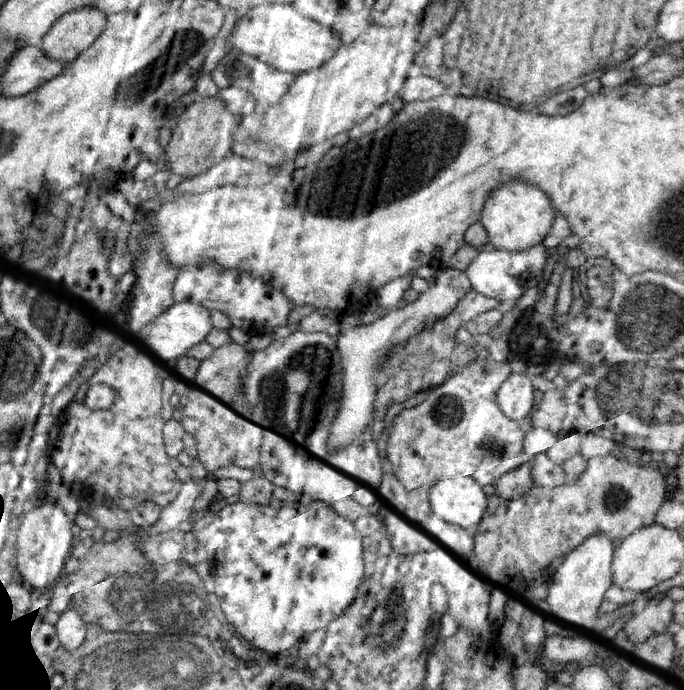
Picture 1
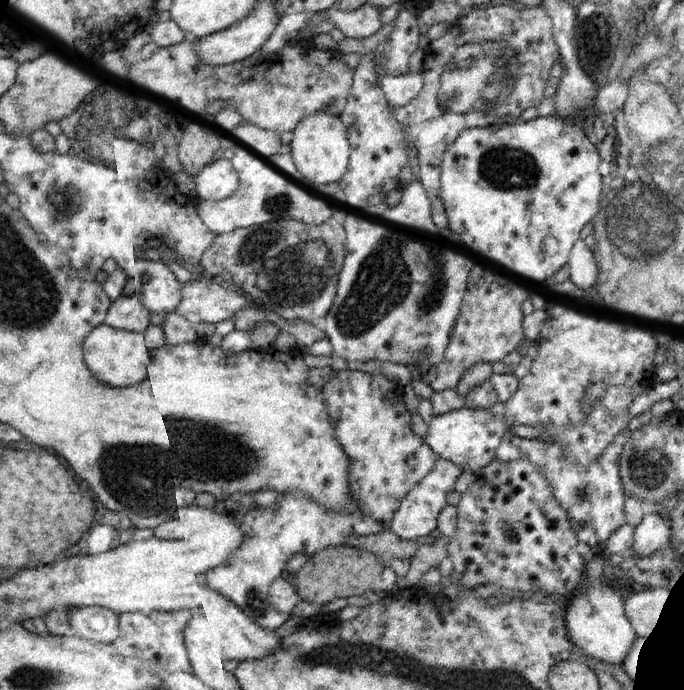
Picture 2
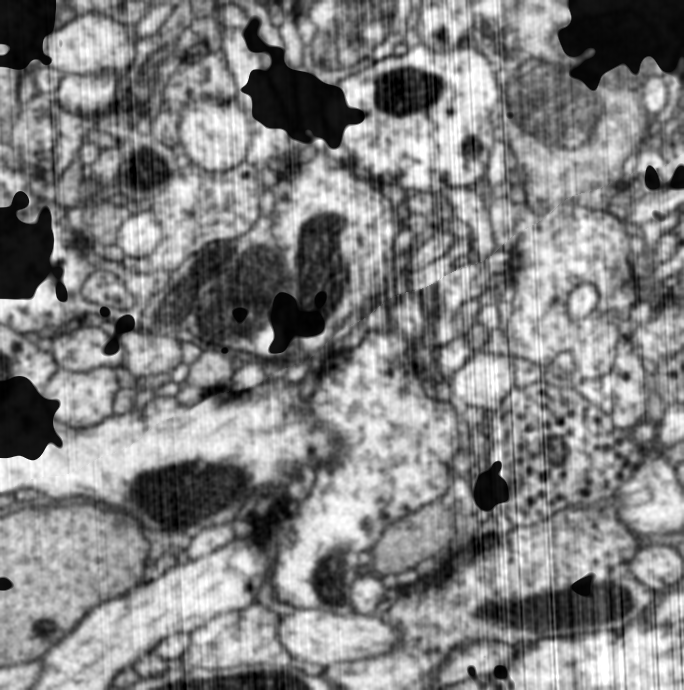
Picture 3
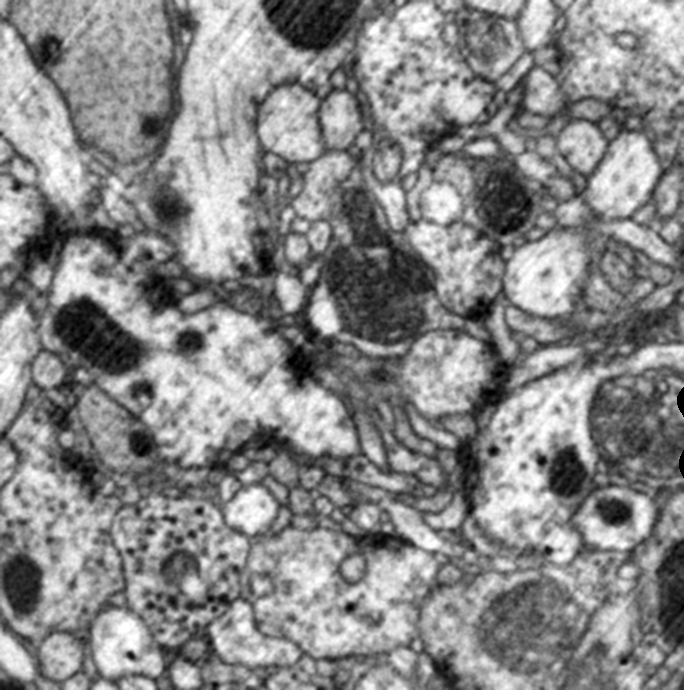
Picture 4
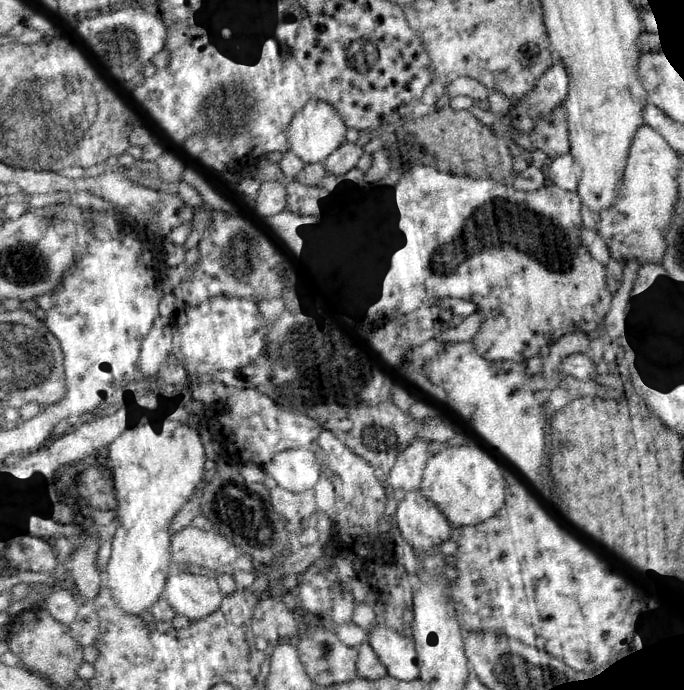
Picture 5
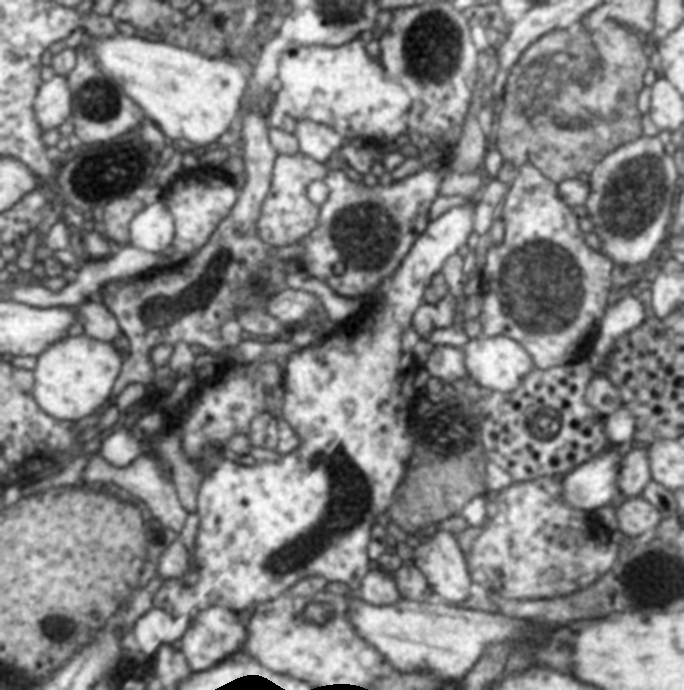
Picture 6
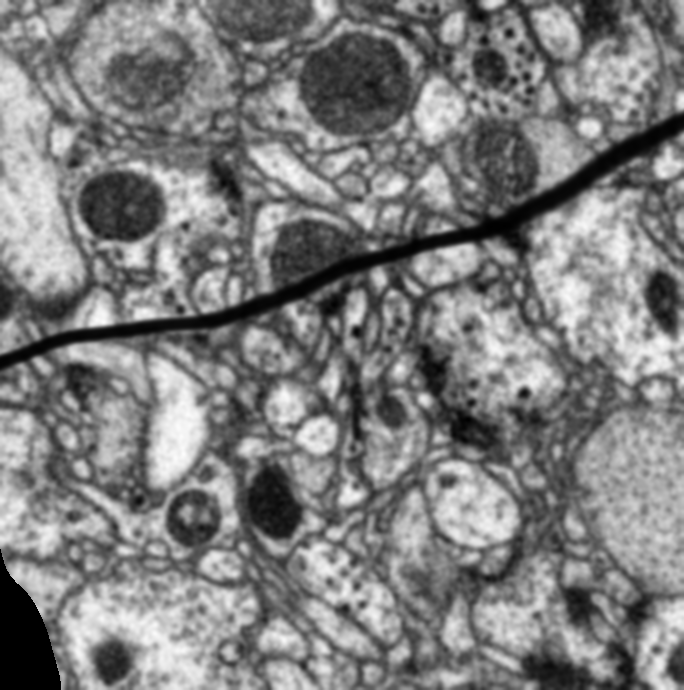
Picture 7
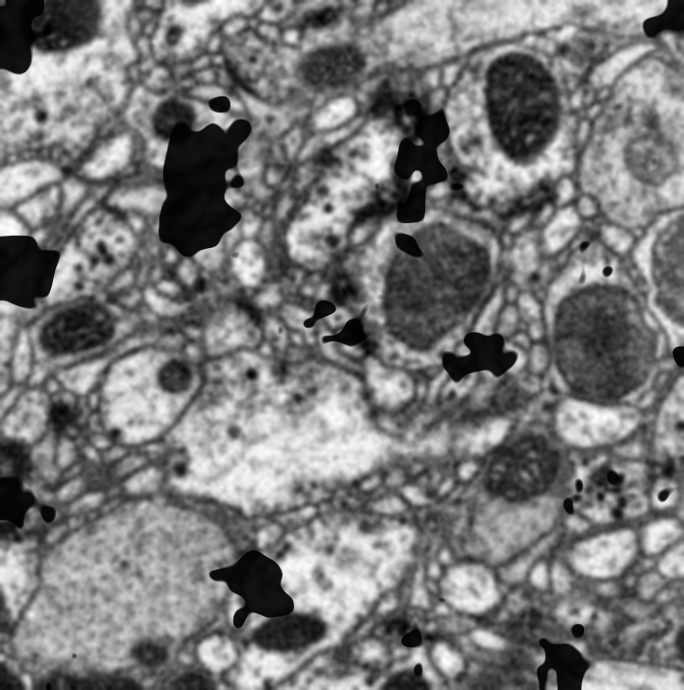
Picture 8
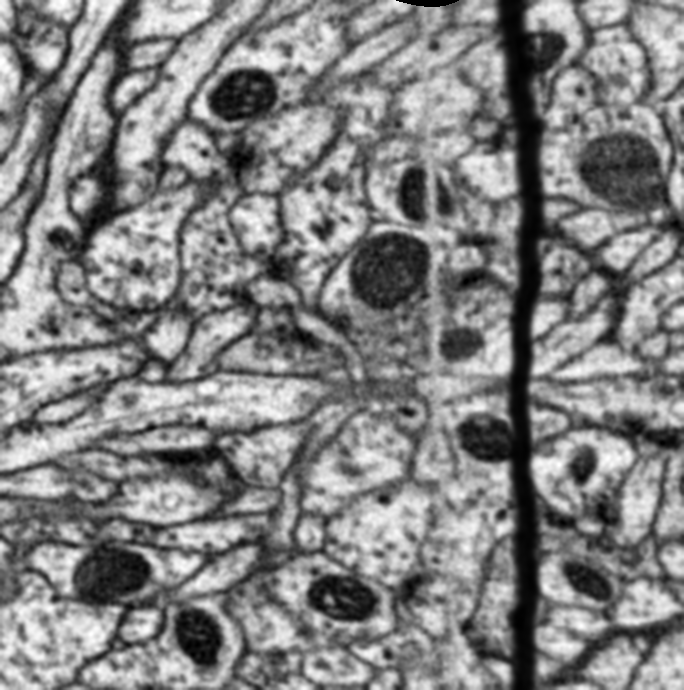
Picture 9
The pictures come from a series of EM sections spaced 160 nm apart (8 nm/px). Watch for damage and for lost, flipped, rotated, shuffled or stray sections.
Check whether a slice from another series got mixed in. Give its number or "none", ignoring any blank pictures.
9

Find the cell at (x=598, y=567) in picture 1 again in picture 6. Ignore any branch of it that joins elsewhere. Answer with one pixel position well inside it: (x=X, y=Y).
(x=54, y=100)

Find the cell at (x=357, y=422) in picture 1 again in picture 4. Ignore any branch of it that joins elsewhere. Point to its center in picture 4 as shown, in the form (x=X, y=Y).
(x=325, y=173)

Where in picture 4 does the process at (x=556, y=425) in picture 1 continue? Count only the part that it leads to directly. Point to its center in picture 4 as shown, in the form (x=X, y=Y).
(x=449, y=170)

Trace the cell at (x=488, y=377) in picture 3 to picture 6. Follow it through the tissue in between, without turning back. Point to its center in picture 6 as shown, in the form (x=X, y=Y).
(x=496, y=363)

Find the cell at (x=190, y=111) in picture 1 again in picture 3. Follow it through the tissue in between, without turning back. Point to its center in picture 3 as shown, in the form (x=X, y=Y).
(x=422, y=534)

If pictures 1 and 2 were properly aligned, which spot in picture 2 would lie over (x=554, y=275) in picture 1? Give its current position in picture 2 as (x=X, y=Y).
(x=116, y=293)

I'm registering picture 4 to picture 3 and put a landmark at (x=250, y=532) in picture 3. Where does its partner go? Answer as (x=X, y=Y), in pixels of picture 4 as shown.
(x=126, y=254)

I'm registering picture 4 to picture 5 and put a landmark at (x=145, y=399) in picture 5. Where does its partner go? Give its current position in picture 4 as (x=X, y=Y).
(x=540, y=339)

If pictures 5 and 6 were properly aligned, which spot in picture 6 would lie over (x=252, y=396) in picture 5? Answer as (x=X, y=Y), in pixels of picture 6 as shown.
(x=228, y=208)

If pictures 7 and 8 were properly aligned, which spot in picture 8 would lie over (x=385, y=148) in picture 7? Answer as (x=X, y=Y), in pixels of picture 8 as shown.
(x=538, y=360)

